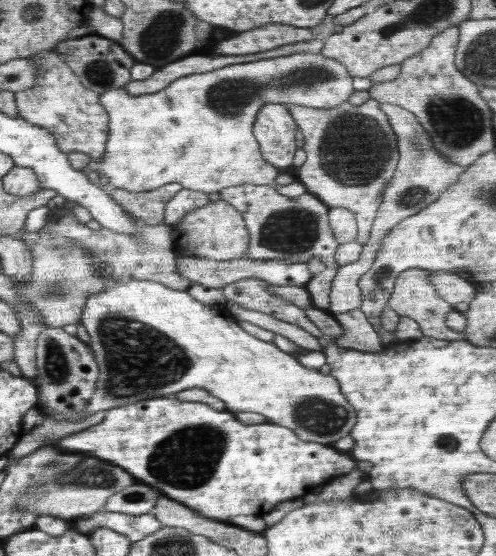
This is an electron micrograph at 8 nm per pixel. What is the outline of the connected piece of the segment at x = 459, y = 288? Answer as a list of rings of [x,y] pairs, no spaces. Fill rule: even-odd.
[[[430,271],[430,284],[442,300],[454,306],[460,302],[469,304],[477,294],[477,287],[473,283],[450,271]]]

